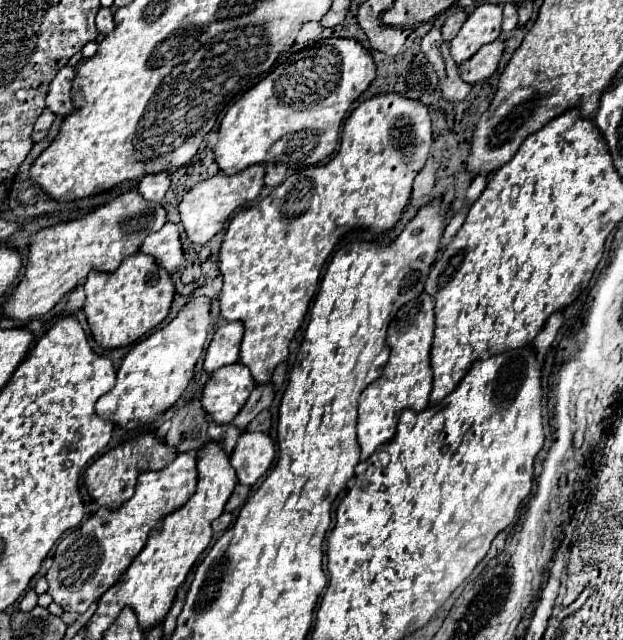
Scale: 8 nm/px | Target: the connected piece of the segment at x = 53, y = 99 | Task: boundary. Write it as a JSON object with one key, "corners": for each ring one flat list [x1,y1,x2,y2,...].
{"corners":[[64,66,64,68,58,72,58,76,54,78,54,82,50,84,50,92,48,92,48,96,46,96,48,108,50,108,54,114,62,116,62,118,66,118,66,116,70,116,70,114,74,112,72,94,70,94,74,76,76,76,74,68,72,68,72,66]]}

